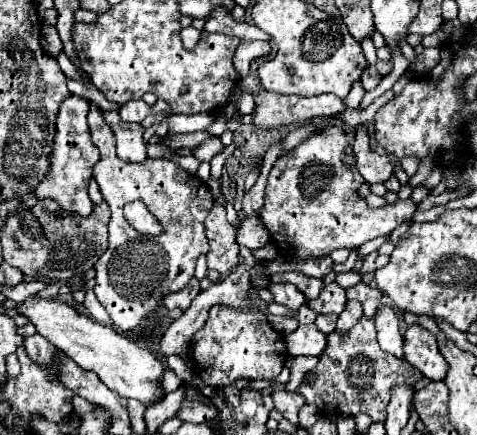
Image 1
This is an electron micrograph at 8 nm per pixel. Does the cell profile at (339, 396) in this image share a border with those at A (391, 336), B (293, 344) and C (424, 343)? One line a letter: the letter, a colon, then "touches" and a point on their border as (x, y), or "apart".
A: touches (380, 345)
B: touches (327, 345)
C: touches (413, 366)

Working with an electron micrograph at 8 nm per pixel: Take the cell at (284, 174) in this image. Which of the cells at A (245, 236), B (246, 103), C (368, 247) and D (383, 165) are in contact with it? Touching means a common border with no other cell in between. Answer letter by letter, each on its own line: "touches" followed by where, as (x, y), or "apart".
A: touches (265, 227)
B: apart
C: touches (373, 238)
D: touches (359, 172)

